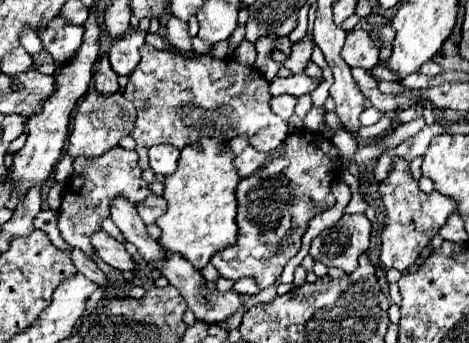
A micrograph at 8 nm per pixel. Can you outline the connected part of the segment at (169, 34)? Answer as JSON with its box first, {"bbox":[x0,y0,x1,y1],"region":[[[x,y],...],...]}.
{"bbox":[166,18,190,50],"region":[[[170,18],[166,24],[166,38],[170,44],[174,44],[180,50],[190,50],[190,36],[188,36],[188,22],[180,20],[180,18]]]}

